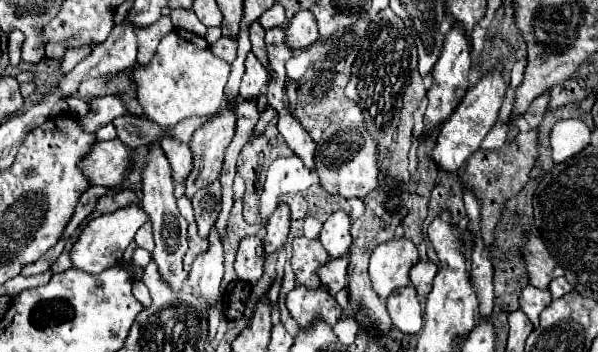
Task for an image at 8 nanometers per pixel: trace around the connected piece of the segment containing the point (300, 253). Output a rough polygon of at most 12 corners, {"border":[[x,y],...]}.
{"border":[[293,239],[297,285],[319,287],[329,261],[319,239]]}

